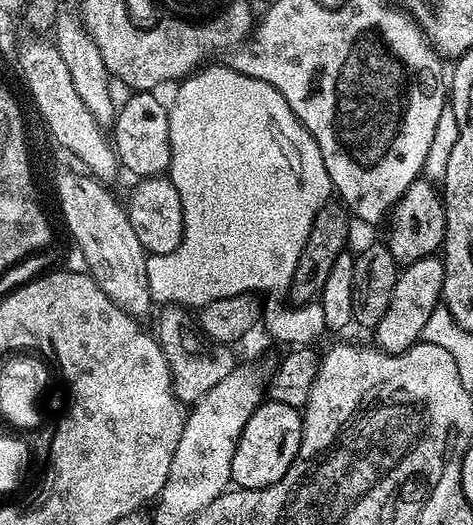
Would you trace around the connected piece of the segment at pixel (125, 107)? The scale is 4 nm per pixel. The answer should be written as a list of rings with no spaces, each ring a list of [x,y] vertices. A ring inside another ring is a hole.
[[[131,92],[126,96],[118,107],[113,127],[113,145],[120,167],[135,174],[136,179],[166,175],[171,168],[168,107],[155,92]]]

